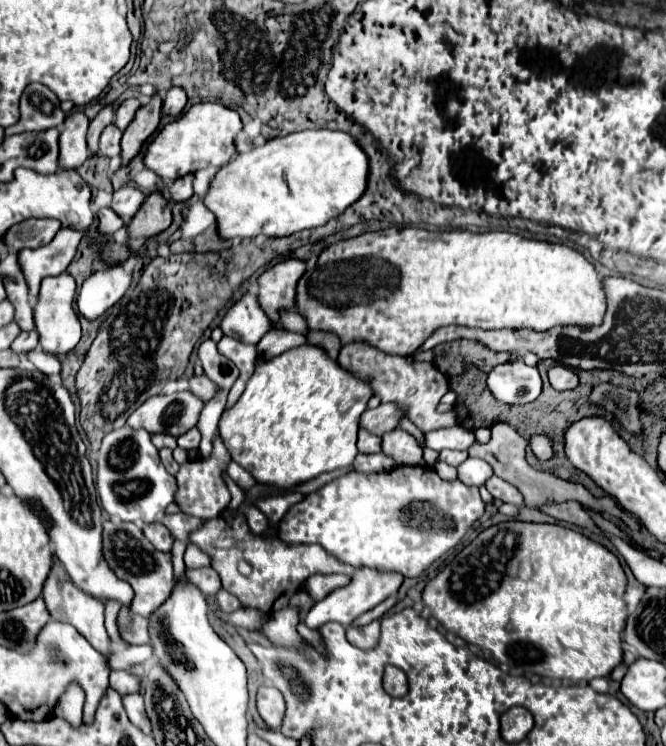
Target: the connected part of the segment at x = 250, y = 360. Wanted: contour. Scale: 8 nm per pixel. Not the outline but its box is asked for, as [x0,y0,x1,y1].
[217,337,257,409]

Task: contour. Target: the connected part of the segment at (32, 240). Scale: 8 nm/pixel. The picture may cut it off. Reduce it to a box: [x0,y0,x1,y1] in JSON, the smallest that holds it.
[3,219,61,253]

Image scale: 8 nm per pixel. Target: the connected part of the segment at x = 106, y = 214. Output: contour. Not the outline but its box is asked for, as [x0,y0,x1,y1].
[97,207,125,233]

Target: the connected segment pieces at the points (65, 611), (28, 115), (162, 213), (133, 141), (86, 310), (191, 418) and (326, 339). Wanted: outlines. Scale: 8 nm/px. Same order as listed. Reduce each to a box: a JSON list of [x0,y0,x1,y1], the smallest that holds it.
[[43,565,113,657],[5,83,65,137],[127,191,171,239],[121,93,163,163],[77,267,131,321],[127,391,203,437],[305,329,341,359]]

